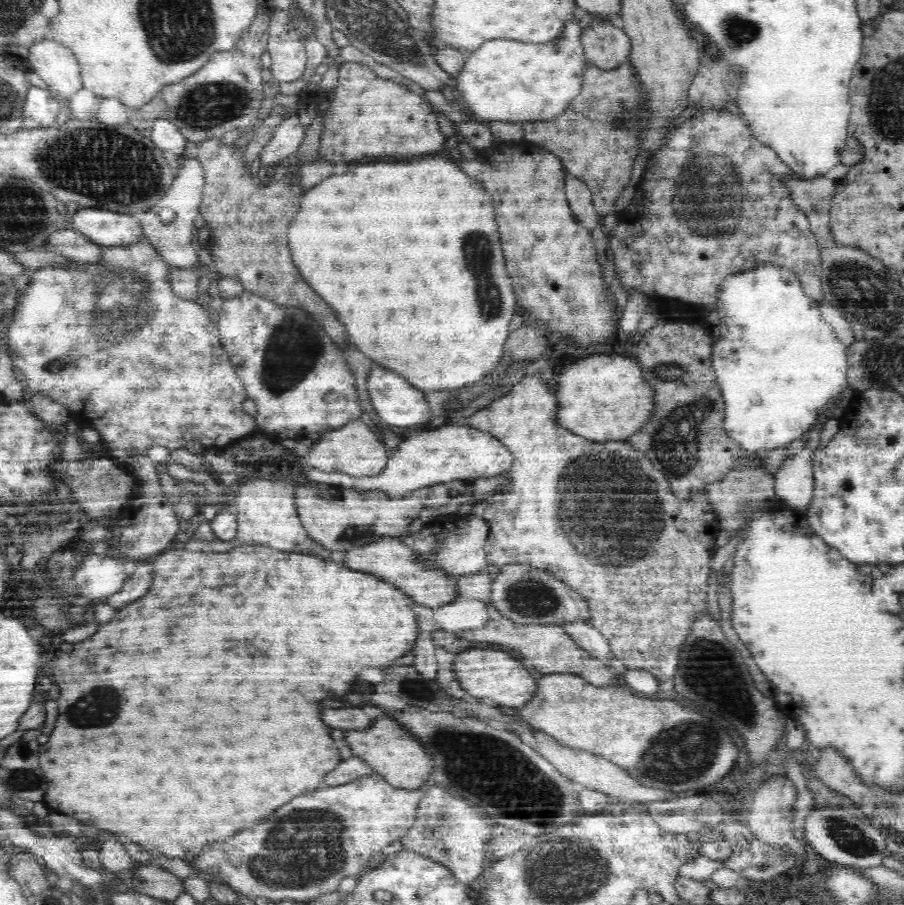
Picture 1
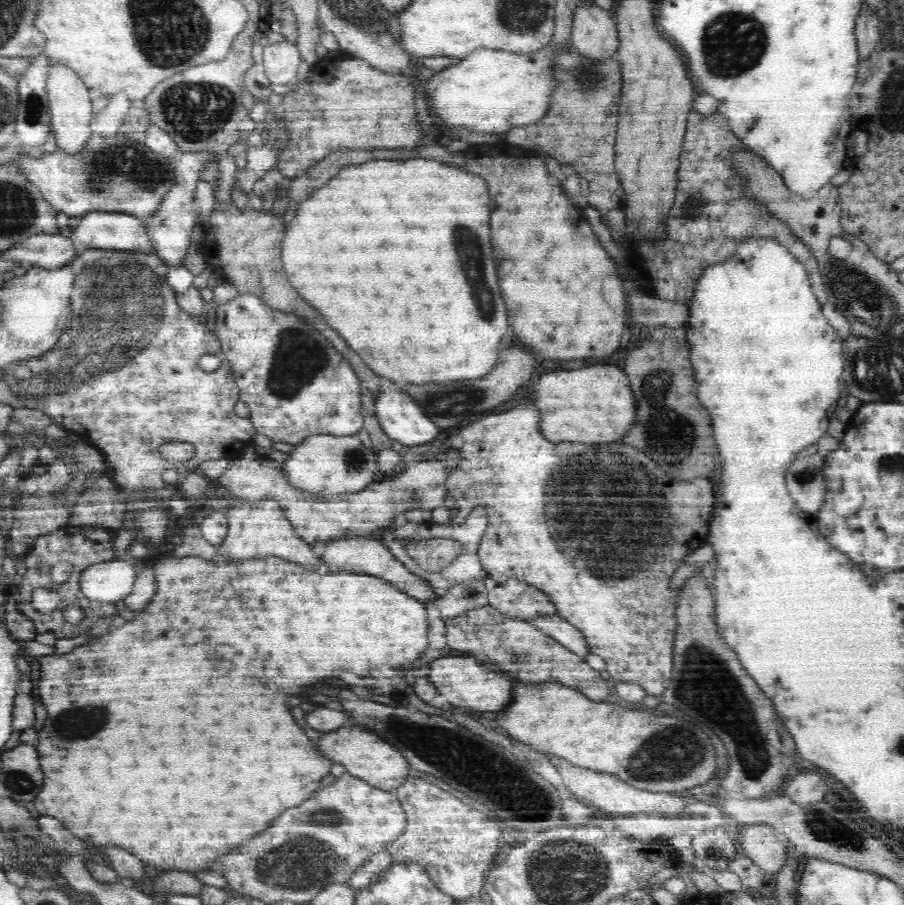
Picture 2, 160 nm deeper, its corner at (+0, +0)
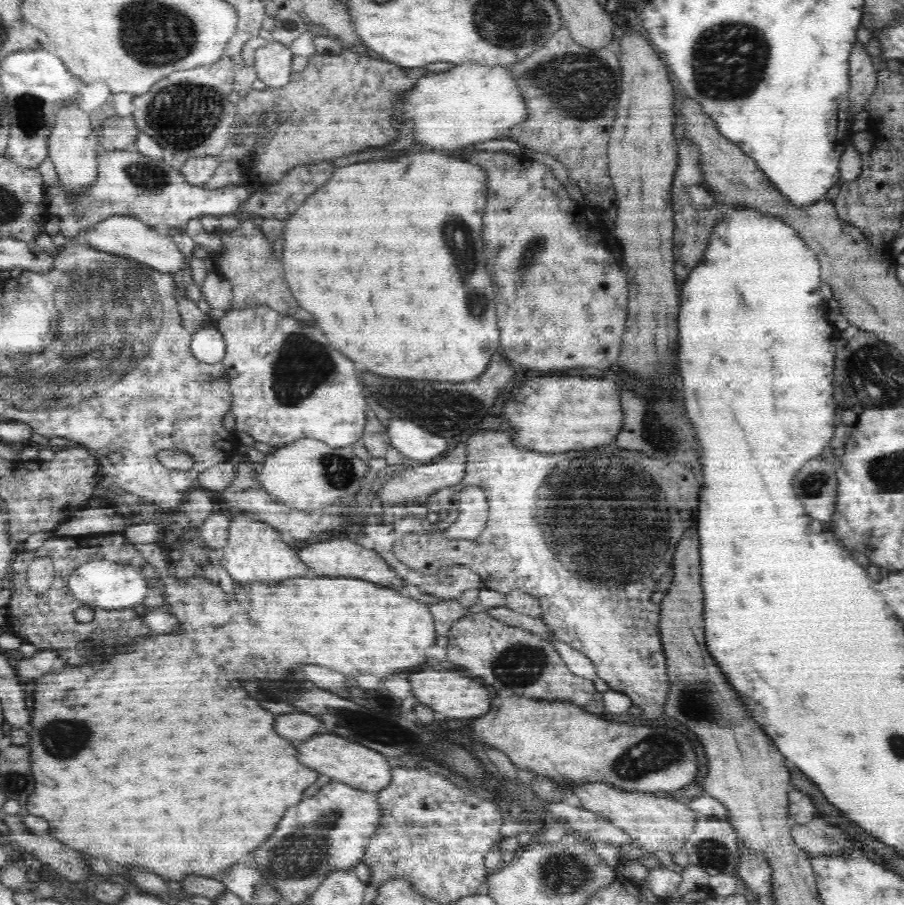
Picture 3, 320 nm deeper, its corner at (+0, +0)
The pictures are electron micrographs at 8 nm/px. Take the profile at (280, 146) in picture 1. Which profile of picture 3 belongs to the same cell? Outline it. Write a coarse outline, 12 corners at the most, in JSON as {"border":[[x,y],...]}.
{"border":[[133,148],[100,150],[91,185],[46,194],[66,238],[111,215],[162,230],[228,216],[242,185],[205,189]]}

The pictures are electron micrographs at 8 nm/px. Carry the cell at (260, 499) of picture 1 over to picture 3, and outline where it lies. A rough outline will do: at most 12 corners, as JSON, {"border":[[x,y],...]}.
{"border":[[242,512],[222,566],[236,582],[310,576],[278,532]]}

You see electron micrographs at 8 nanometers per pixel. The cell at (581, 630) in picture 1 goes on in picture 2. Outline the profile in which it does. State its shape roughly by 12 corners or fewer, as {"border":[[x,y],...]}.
{"border":[[557,614],[525,618],[583,658],[583,632]]}

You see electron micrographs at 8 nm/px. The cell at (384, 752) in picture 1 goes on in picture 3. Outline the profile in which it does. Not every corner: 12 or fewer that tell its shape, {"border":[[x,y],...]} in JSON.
{"border":[[341,735],[300,744],[300,762],[377,792],[391,781],[381,752]]}

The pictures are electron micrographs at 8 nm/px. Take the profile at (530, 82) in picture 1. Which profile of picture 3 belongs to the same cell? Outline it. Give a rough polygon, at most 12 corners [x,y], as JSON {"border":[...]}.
{"border":[[507,66],[416,80],[415,148],[500,139],[528,111]]}

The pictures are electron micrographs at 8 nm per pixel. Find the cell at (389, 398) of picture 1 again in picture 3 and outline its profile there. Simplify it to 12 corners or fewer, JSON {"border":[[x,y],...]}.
{"border":[[398,413],[390,446],[409,462],[436,463],[446,440]]}

